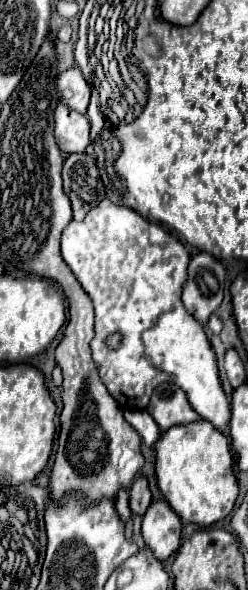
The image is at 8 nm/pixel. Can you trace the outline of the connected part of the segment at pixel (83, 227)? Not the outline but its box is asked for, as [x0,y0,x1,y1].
[61,198,231,434]

